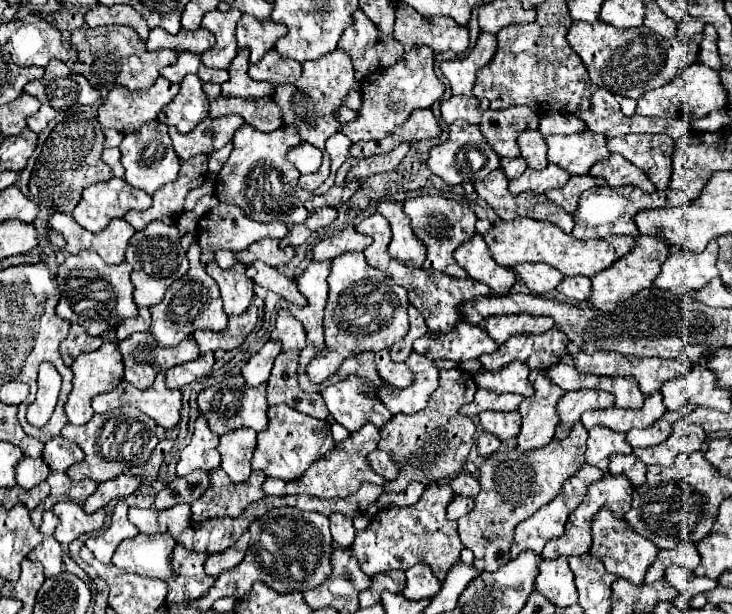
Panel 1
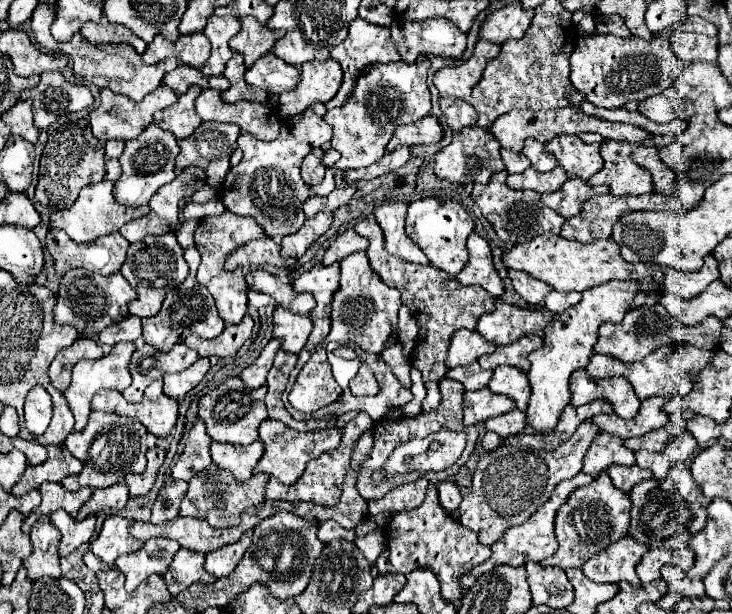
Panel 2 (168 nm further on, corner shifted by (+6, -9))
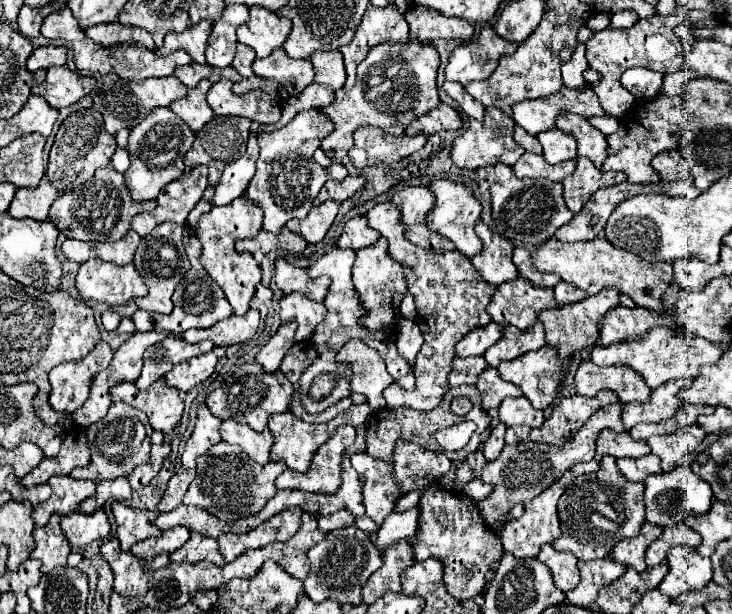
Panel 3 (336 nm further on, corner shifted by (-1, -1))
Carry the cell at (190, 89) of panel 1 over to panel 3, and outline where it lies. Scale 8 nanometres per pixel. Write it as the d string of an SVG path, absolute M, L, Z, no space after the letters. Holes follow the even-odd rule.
M201 80L195 88L189 90L189 94L181 100L175 100L169 108L179 116L183 118L189 128L193 132L199 132L211 118L213 118L213 110L209 108L205 96L211 88L211 82L209 80Z

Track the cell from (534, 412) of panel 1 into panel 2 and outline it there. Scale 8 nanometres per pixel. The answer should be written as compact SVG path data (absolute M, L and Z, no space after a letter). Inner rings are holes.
M612 280L608 284L600 284L596 288L588 288L582 292L582 300L578 304L574 304L572 308L568 308L566 312L560 314L558 320L552 320L546 328L544 328L544 344L540 350L532 352L530 356L530 370L528 370L528 380L530 380L530 386L532 386L532 396L530 396L530 402L528 402L528 408L526 408L526 424L530 428L534 428L536 432L552 432L552 428L556 428L558 424L558 418L560 418L560 412L562 408L570 402L570 390L568 390L568 378L574 370L578 368L584 368L588 364L588 358L592 356L592 346L596 344L596 332L598 332L598 326L602 322L620 322L624 318L624 314L628 312L634 296L638 294L638 288L640 284L636 284L636 280Z

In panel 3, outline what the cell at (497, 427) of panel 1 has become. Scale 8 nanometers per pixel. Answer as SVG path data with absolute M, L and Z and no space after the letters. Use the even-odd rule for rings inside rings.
M521 396L521 398L507 398L499 406L499 420L507 426L531 426L537 428L543 424L545 416L541 410L535 410L531 402Z

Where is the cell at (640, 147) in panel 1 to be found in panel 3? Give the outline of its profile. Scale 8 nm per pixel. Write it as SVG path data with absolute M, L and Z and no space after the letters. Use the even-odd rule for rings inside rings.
M679 148L657 154L651 164L659 172L661 180L681 180L685 174L689 174L687 162L683 160Z

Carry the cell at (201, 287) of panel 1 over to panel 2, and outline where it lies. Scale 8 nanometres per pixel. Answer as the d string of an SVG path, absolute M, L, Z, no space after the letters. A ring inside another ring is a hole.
M194 246L188 248L184 252L184 260L190 266L188 278L178 286L176 292L168 294L164 298L162 310L156 316L142 318L142 328L144 328L144 334L142 336L144 336L146 344L158 348L160 352L168 352L174 344L184 342L190 334L198 334L200 338L214 338L214 336L218 336L224 330L224 322L222 322L222 318L216 312L214 298L210 296L210 292L204 286L200 286L196 282L196 270L198 270L198 264L200 264L198 250Z

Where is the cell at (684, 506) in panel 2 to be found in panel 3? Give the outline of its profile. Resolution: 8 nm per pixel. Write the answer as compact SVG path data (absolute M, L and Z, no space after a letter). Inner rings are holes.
M689 464L677 466L675 470L667 474L651 474L645 480L645 512L647 512L647 522L659 524L659 526L669 526L675 522L683 522L687 516L699 516L705 514L711 508L713 492L711 486L701 480L697 474L691 472Z

